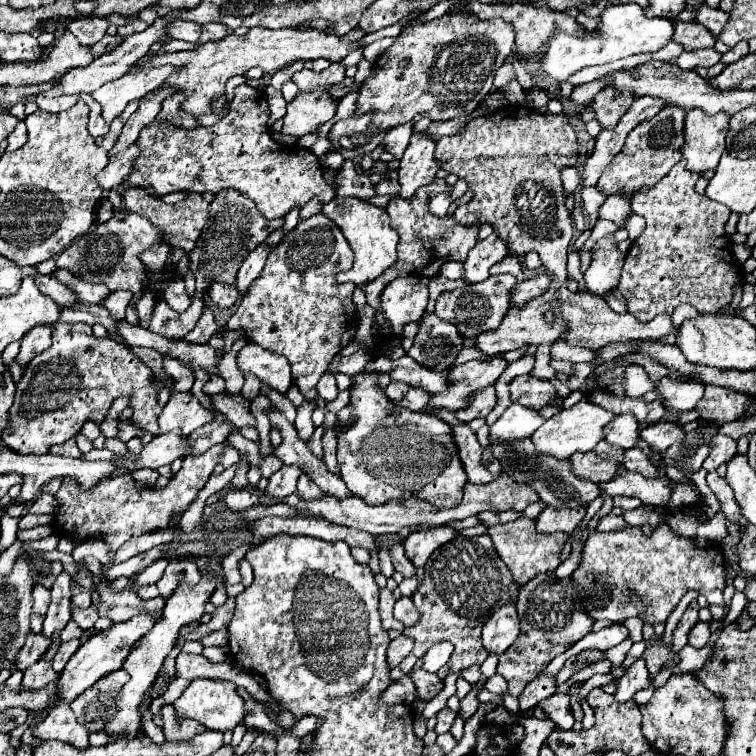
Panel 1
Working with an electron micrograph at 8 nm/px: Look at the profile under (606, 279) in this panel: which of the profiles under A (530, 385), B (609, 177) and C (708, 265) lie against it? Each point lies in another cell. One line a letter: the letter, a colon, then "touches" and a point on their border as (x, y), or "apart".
A: apart
B: apart
C: touches (621, 270)

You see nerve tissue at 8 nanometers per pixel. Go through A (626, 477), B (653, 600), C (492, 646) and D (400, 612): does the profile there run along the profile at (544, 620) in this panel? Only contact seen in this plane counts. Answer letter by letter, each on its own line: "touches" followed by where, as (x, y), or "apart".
A: apart
B: touches (582, 599)
C: touches (517, 635)
D: apart

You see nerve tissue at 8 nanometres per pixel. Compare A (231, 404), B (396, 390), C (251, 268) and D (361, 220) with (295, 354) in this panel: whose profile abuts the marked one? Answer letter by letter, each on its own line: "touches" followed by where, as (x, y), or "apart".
A: apart
B: apart
C: touches (260, 273)
D: touches (349, 246)

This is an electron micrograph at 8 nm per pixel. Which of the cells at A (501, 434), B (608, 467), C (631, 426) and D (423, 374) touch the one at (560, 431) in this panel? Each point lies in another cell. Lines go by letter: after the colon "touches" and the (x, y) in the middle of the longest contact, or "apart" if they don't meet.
A: touches (538, 428)
B: touches (580, 452)
C: touches (605, 427)
D: apart

